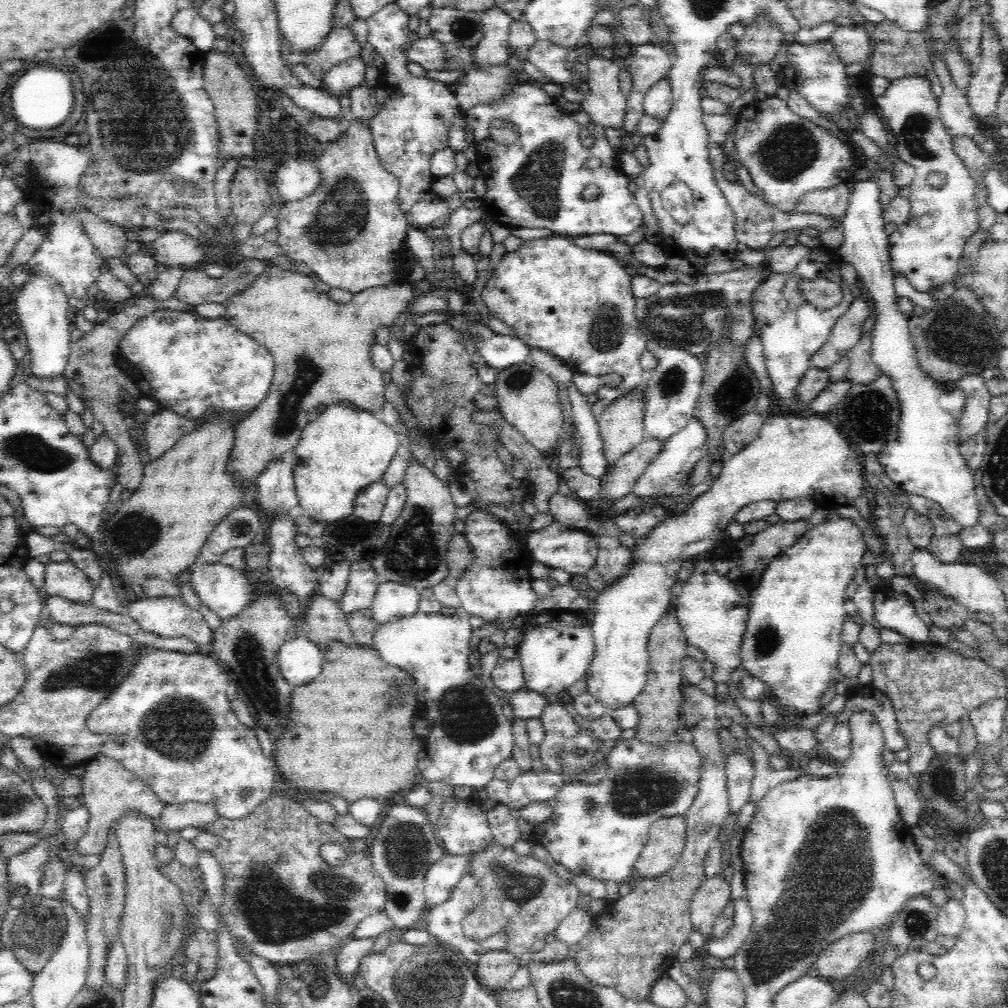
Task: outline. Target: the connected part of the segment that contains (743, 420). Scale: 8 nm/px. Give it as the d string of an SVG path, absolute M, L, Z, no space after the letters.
M754 410L734 419L723 434L725 449L736 454L752 440L756 440L765 417L766 415L762 416Z

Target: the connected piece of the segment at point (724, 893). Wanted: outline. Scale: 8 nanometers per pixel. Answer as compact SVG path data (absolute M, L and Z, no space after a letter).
M700 884L690 902L693 930L709 934L718 915L732 902L730 884Z

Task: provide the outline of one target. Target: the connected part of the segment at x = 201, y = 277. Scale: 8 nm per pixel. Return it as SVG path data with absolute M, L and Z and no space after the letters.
M244 259L221 278L210 278L202 270L184 270L175 297L192 308L208 302L225 304L254 283L267 269L266 260Z

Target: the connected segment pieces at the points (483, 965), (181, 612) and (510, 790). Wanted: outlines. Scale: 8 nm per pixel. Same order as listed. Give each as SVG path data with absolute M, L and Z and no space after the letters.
M504 950L487 952L474 970L481 985L498 992L515 974L518 967L519 958Z
M145 597L139 601L132 601L127 607L127 615L136 621L140 629L152 633L160 638L188 638L192 643L198 646L210 644L213 642L213 634L204 620L202 613L191 610L190 607L182 600L168 599L168 597L148 598Z
M529 770L513 780L493 778L485 790L487 797L497 803L506 804L510 809L522 809L533 802L554 799L564 783L558 773L546 771L532 774Z

